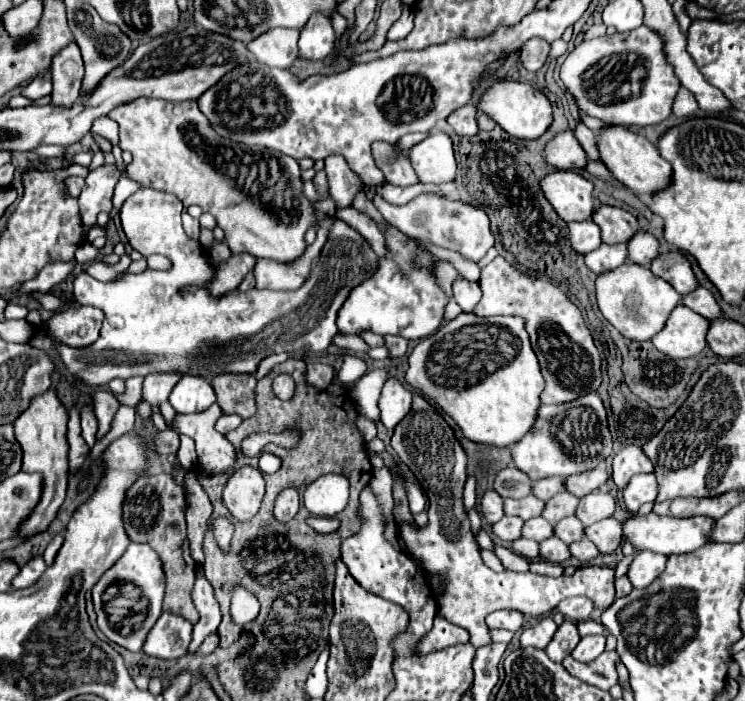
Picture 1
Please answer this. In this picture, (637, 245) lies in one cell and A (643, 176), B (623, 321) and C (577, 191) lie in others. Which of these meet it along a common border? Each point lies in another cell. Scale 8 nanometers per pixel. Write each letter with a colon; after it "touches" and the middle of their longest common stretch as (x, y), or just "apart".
A: apart
B: touches (636, 263)
C: apart

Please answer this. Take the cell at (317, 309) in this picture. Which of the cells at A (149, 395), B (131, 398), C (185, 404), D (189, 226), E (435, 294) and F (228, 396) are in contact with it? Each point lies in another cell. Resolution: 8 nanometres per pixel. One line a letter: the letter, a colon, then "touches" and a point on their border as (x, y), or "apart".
A: touches (164, 371)
B: touches (134, 375)
C: touches (197, 375)
D: touches (184, 229)
E: touches (352, 290)
F: touches (231, 372)

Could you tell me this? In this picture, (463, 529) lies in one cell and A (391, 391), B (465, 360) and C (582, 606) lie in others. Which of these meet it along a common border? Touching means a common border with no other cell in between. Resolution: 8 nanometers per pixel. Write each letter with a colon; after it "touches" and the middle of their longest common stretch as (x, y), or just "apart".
A: touches (407, 414)
B: touches (429, 402)
C: touches (577, 596)

